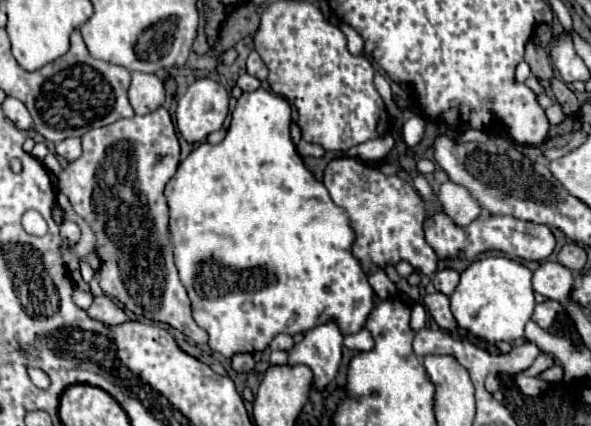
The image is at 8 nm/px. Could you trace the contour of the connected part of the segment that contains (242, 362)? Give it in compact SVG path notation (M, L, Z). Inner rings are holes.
M236 354L232 358L232 368L240 374L246 374L246 372L252 372L254 370L254 360L252 360L252 354Z

